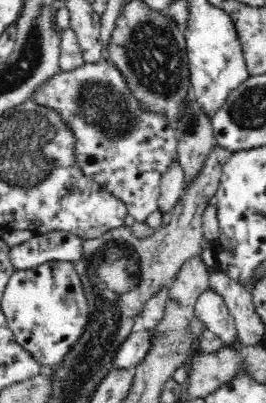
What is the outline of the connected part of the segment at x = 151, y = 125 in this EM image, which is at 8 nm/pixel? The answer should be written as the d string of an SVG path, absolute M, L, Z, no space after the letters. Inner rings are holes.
M110 59L84 62L84 65L78 65L72 71L60 69L56 75L48 77L42 85L38 85L38 89L28 100L60 114L60 118L74 136L76 166L82 170L84 176L126 204L127 214L135 221L142 223L150 213L158 210L161 177L174 162L178 162L175 128L163 111L156 113L145 108L134 96L122 72Z

